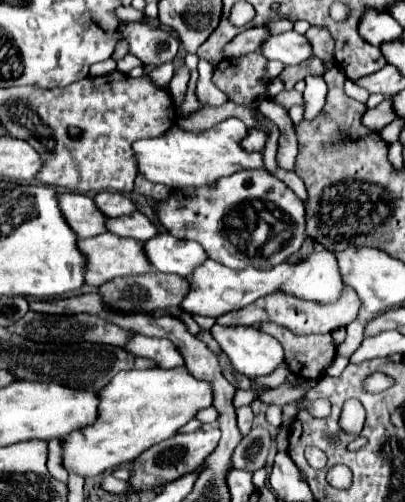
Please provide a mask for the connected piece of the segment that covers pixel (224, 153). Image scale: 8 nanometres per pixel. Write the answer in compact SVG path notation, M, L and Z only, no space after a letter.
M227 118L203 132L185 132L173 126L159 138L147 138L133 142L133 154L139 174L149 182L159 182L169 188L203 186L215 182L215 178L233 174L237 170L263 168L263 154L239 150L239 140L247 134L245 124L239 118Z

